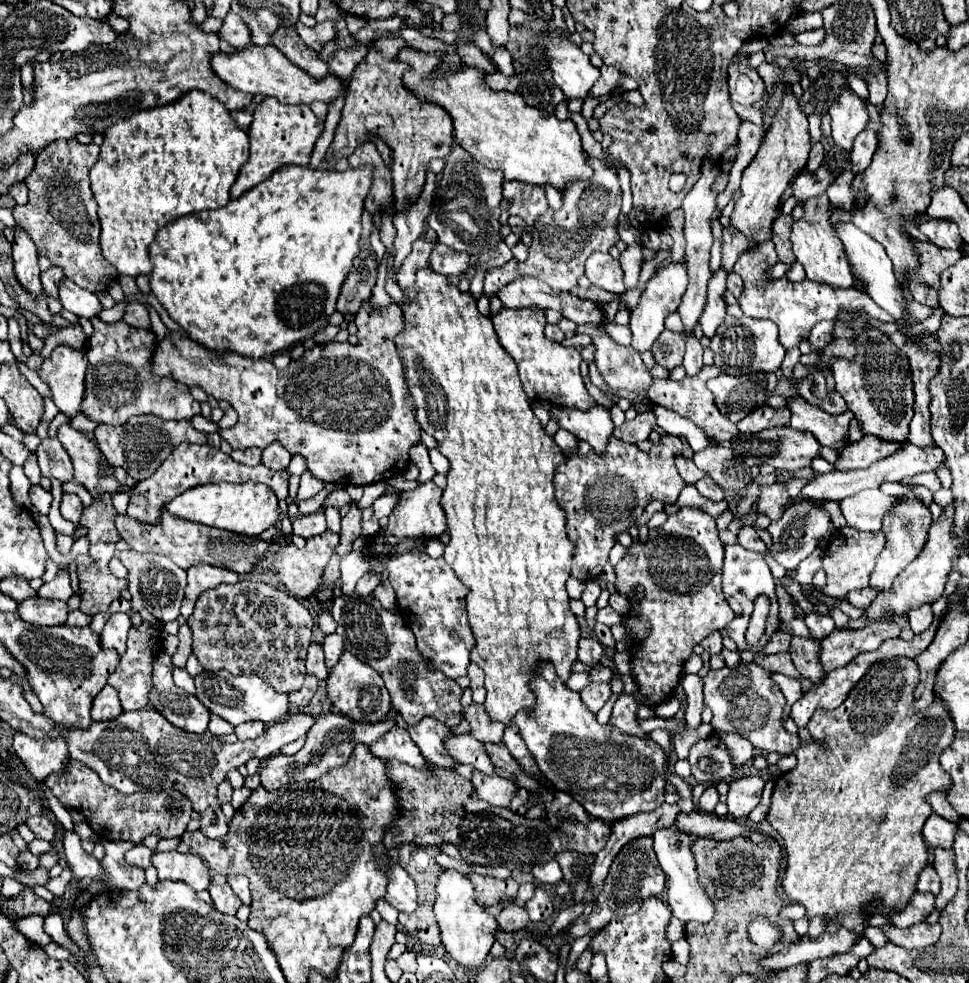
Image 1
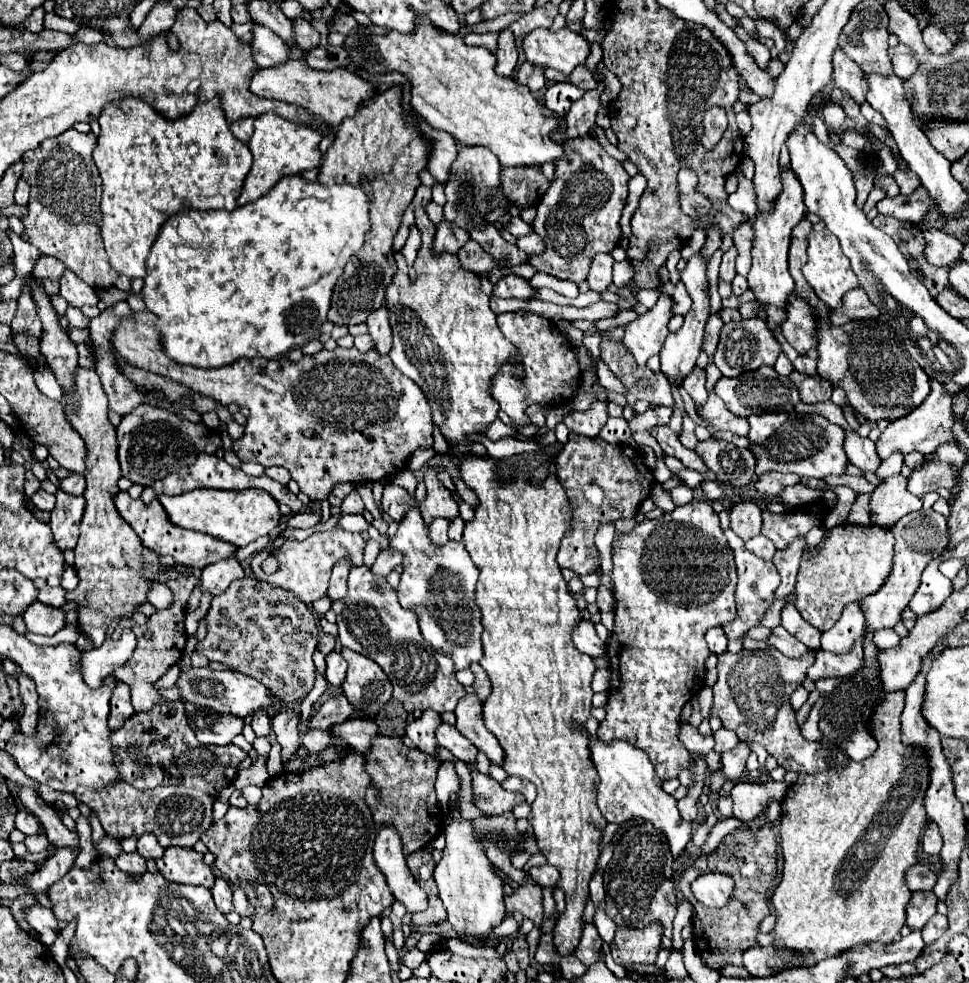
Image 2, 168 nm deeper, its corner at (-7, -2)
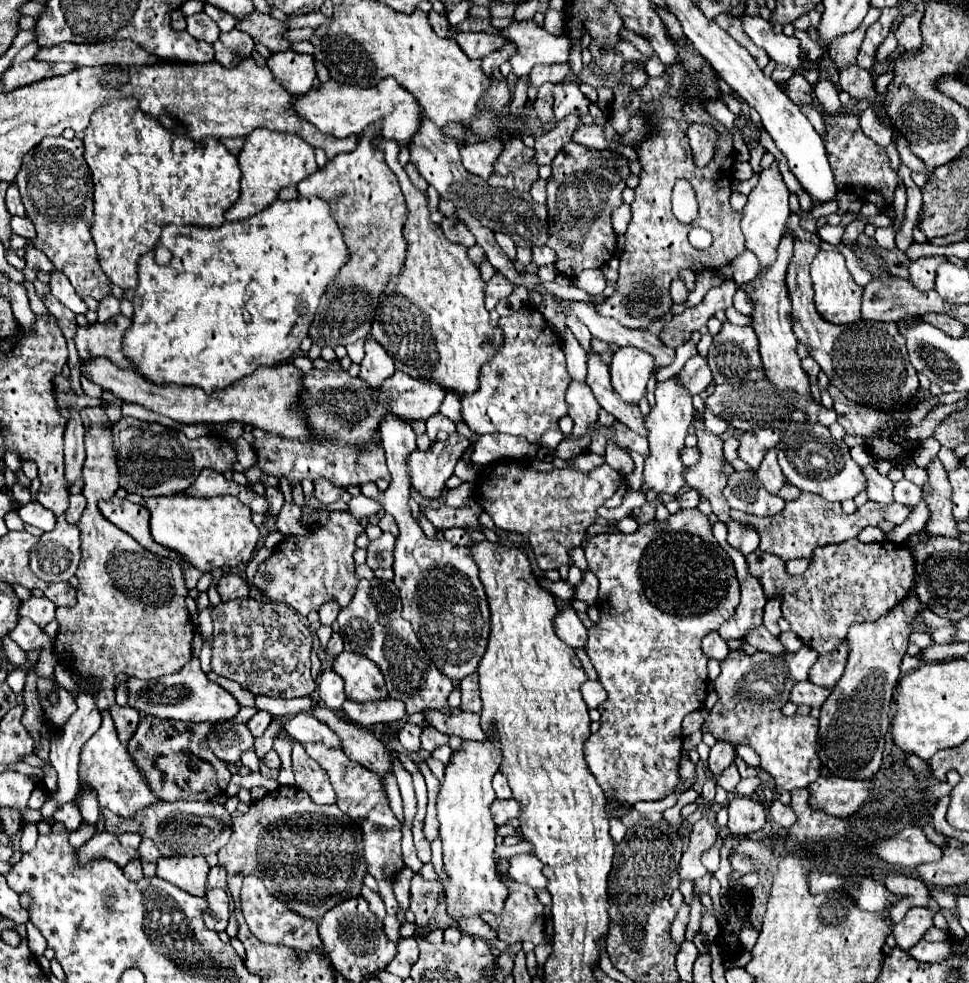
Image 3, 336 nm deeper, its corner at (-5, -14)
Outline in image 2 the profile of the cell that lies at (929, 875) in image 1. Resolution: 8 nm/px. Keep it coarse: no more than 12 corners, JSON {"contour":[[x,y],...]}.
{"contour":[[929,867],[909,869],[907,883],[913,891],[931,891],[937,875]]}

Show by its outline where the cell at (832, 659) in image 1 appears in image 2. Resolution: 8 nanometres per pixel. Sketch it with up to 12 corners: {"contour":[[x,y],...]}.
{"contour":[[865,637],[855,639],[849,653],[819,649],[807,677],[847,677],[863,663]]}

